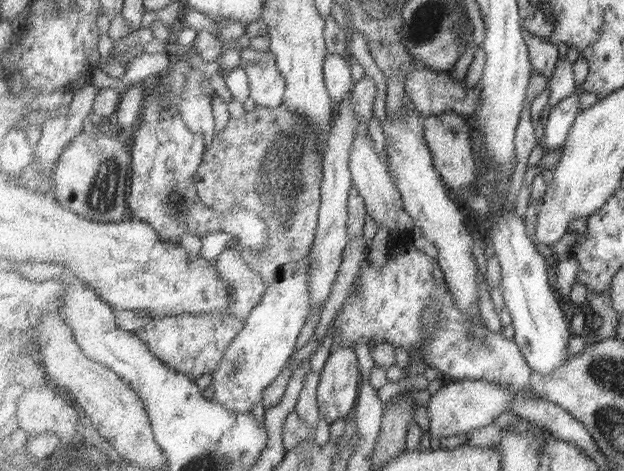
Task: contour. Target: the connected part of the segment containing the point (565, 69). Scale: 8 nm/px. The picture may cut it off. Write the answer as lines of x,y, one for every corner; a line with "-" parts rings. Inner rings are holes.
566,55
559,56
556,68
552,76
548,78
547,84
549,89
548,104
552,108
580,89
575,79
573,63
568,60

